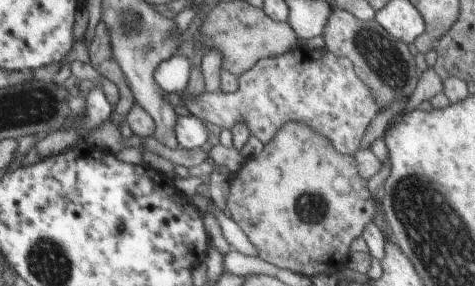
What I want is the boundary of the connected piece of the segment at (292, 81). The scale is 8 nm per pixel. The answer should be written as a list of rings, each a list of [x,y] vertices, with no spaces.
[[[295,47],[281,57],[261,59],[249,71],[238,75],[238,81],[238,89],[232,93],[204,92],[197,98],[187,98],[183,93],[181,97],[191,114],[203,122],[223,130],[244,123],[251,136],[264,145],[286,124],[302,122],[327,139],[339,154],[349,156],[359,151],[365,130],[379,109],[373,90],[355,73],[353,62],[325,48],[306,52]]]

